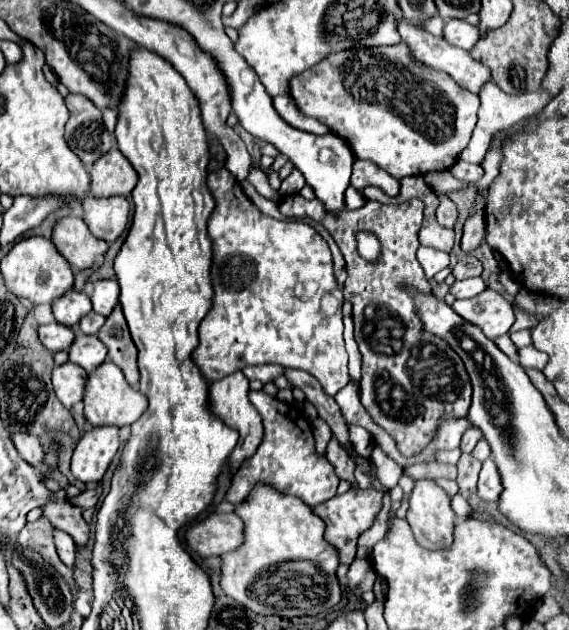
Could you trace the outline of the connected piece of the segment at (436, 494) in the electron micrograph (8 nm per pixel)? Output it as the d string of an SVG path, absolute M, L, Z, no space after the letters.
M430 479L416 483L406 521L416 541L426 549L446 549L454 541L456 515L450 507L450 497Z

